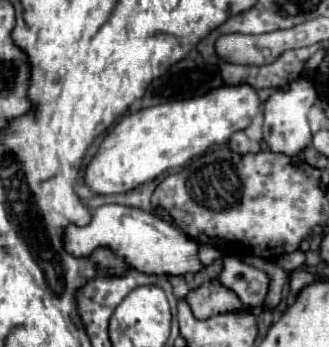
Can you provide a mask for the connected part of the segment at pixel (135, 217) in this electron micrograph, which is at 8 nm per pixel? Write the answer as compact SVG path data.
M105 204L93 210L87 226L67 226L63 248L75 258L89 258L97 248L107 248L115 256L121 256L131 268L155 276L185 276L205 270L197 254L197 242L185 236L177 226L167 224L151 212L119 204Z

